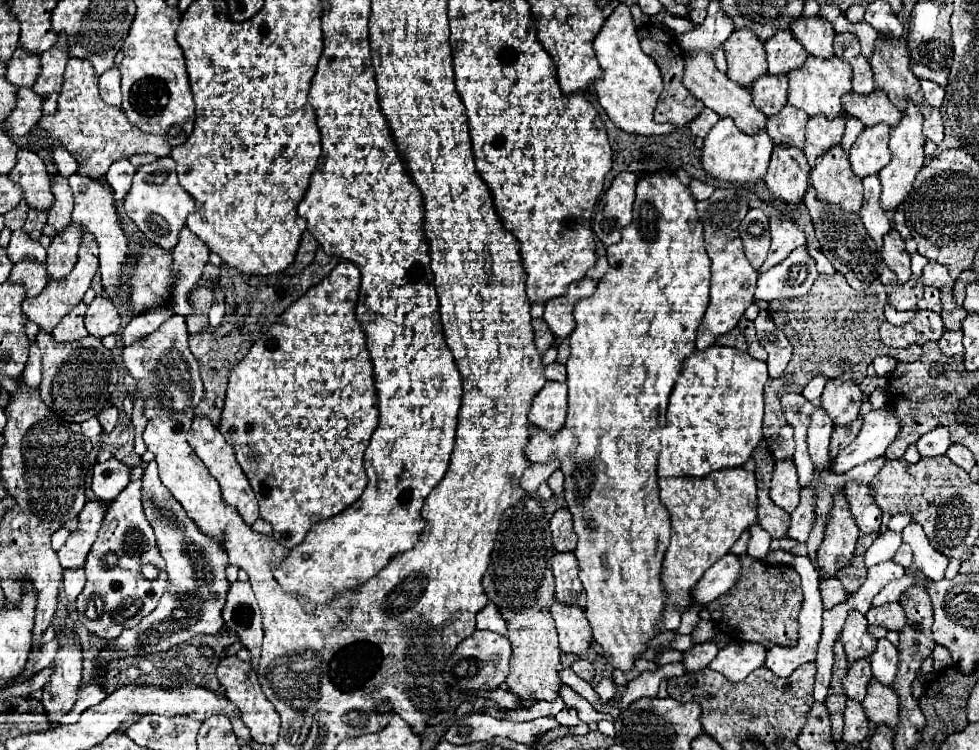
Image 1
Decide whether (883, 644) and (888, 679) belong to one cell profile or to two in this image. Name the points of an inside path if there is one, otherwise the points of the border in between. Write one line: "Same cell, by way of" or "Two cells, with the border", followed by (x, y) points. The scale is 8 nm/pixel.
Same cell, by way of (881, 664)

